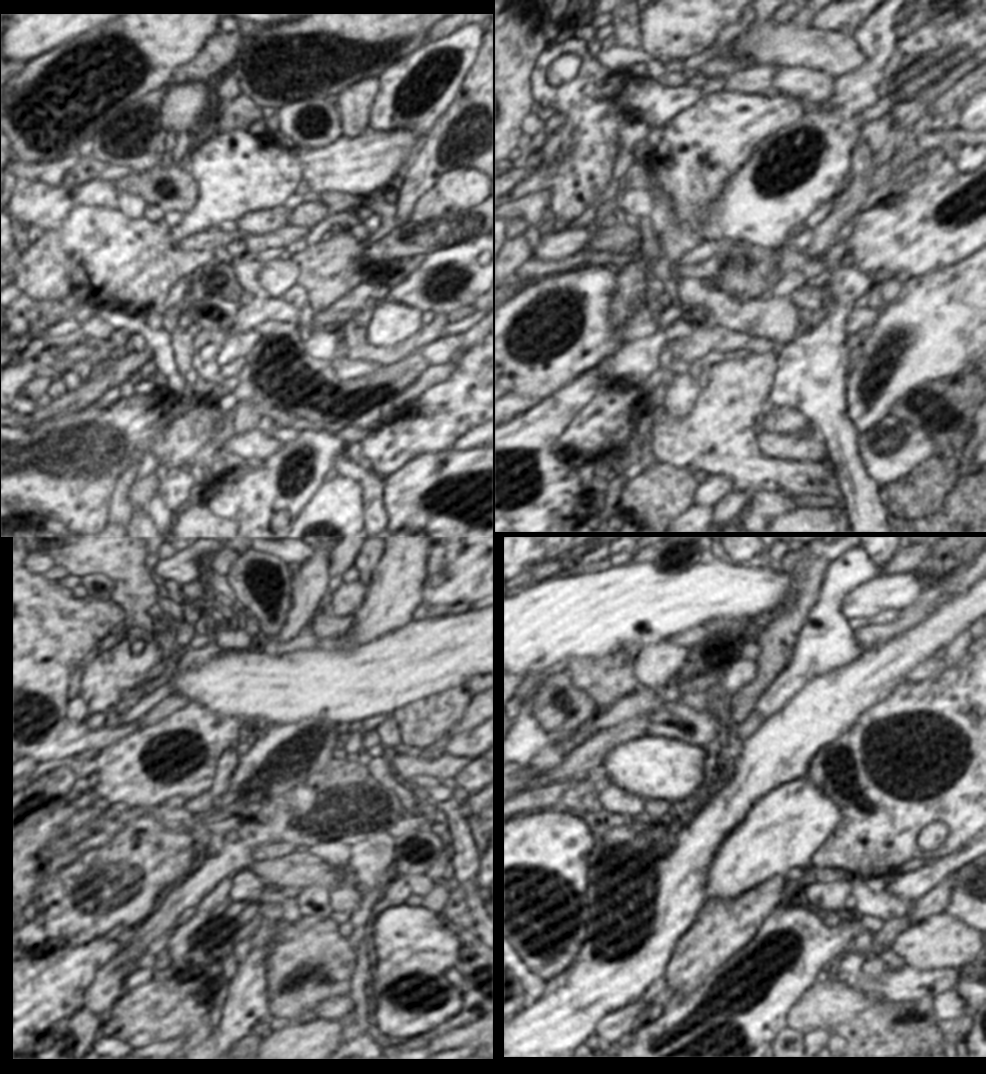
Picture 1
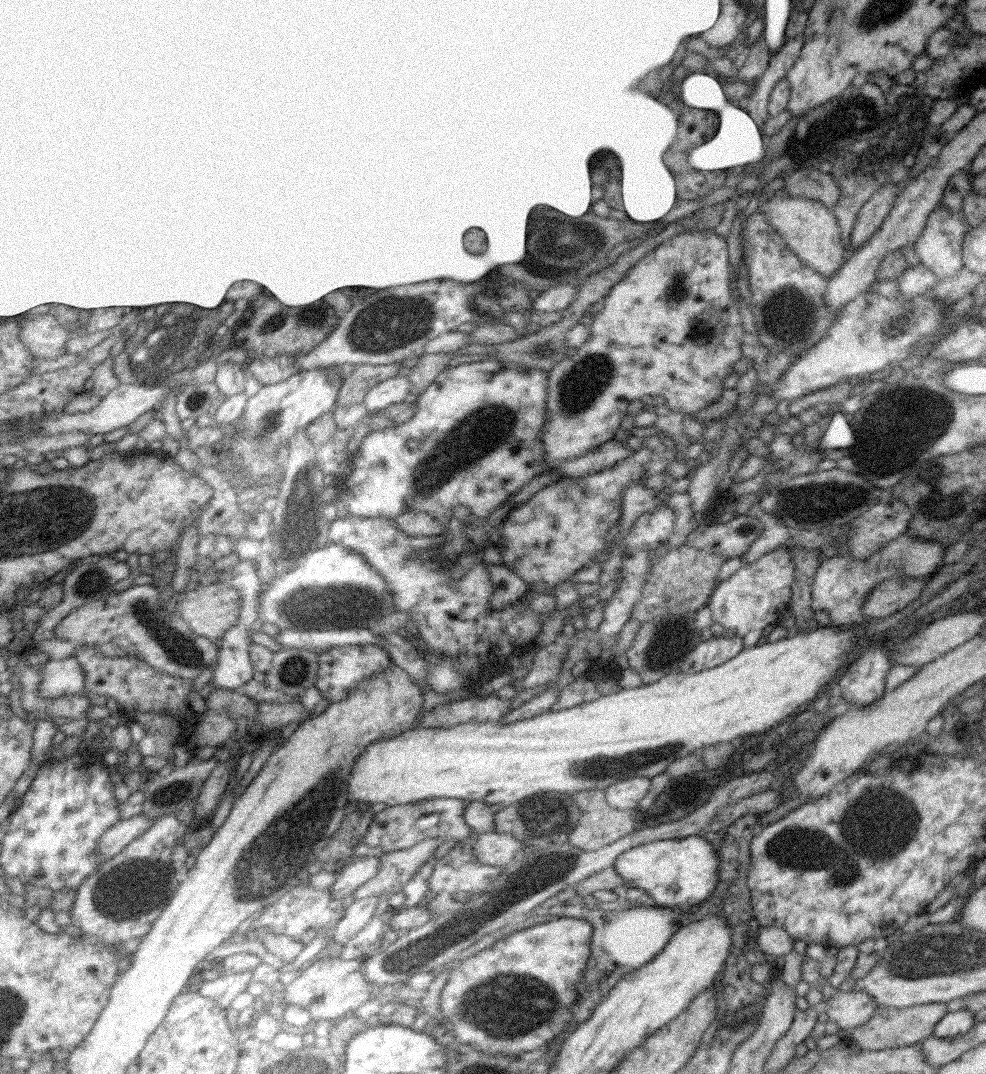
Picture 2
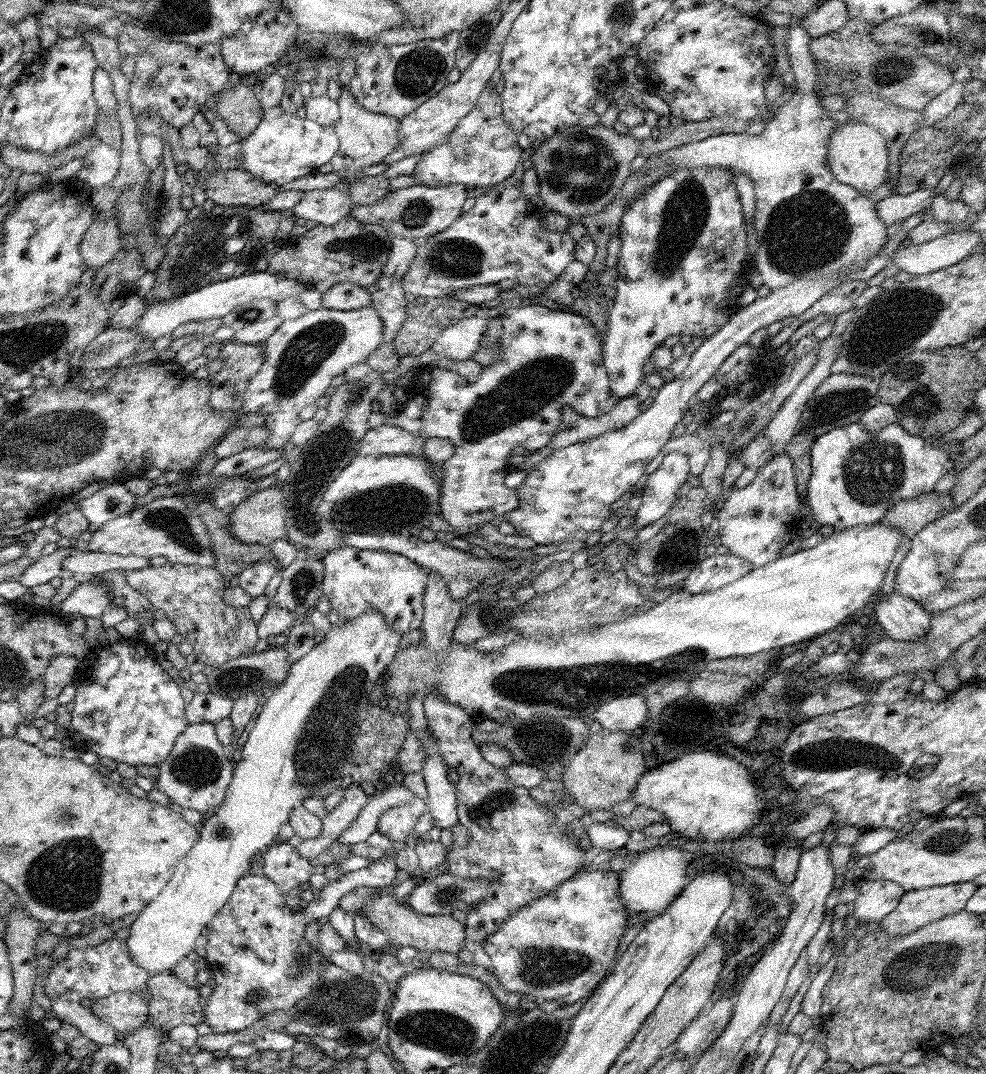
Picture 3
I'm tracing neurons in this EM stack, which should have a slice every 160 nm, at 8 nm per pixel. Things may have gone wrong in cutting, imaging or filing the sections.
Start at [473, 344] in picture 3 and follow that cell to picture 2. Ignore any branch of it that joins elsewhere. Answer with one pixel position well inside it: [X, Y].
[393, 391]

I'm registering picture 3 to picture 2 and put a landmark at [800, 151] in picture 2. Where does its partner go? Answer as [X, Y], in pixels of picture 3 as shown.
[849, 68]

